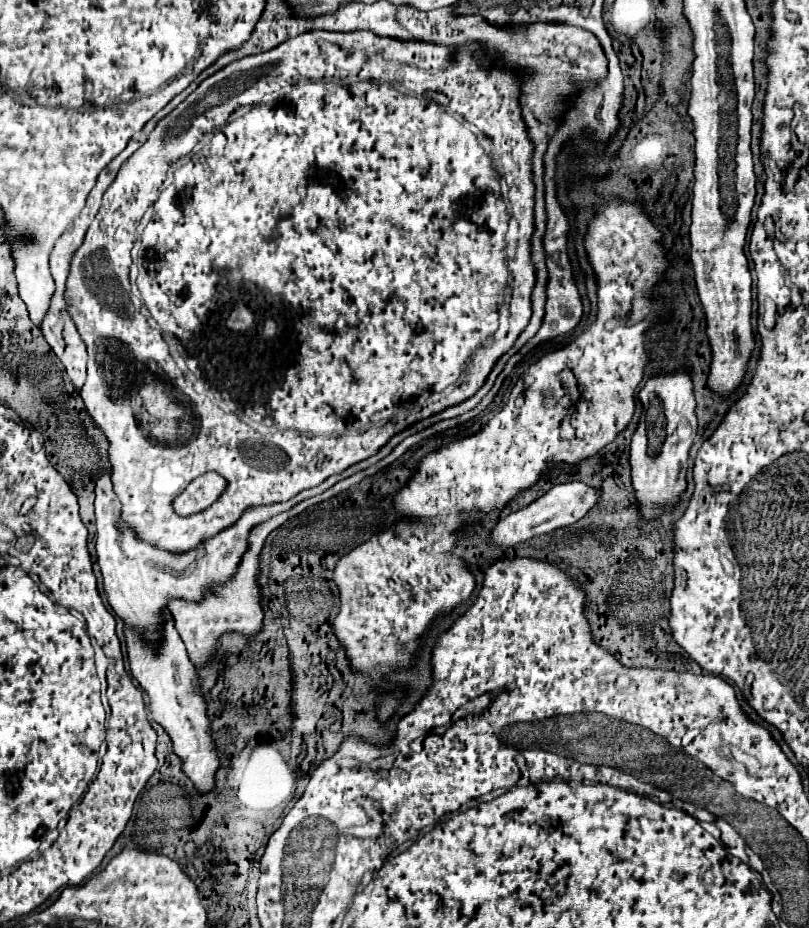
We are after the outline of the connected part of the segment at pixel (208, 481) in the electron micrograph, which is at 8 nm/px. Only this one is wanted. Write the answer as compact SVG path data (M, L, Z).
M205 472L173 500L173 510L179 516L193 516L197 512L203 512L221 498L221 492L225 492L225 488L225 478L221 478L217 472Z

